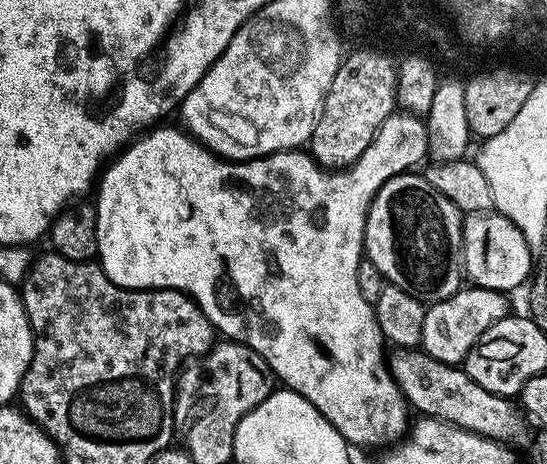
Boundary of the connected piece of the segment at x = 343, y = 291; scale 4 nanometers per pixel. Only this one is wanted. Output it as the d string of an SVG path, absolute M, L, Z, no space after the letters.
M400 110L391 114L373 137L369 149L361 153L361 157L350 167L328 169L320 166L311 158L306 150L278 151L272 155L262 155L260 159L245 159L232 161L221 159L204 147L199 140L187 134L186 130L175 127L156 125L146 133L131 140L122 151L118 152L104 166L98 180L97 190L93 195L95 212L97 213L97 262L103 272L119 287L127 287L130 291L150 291L166 289L182 291L190 295L203 310L205 317L215 327L220 336L228 340L245 343L271 366L272 376L279 379L284 388L296 391L305 397L312 405L330 421L343 435L348 444L359 447L386 448L404 438L409 427L409 404L403 398L403 393L388 371L388 356L383 351L385 340L379 322L375 316L375 308L365 297L361 297L361 288L357 285L357 269L365 257L363 249L363 234L367 210L373 197L395 175L410 172L424 158L428 158L428 136L426 122L420 116L409 111Z

